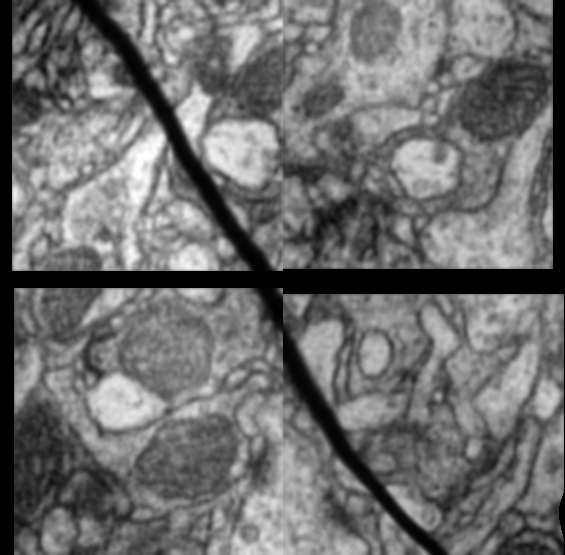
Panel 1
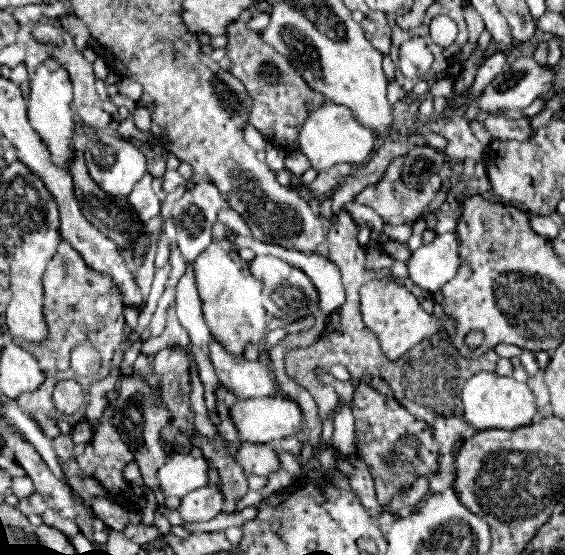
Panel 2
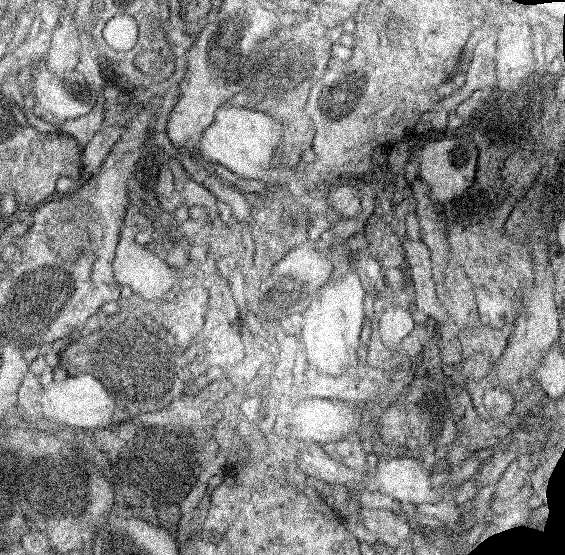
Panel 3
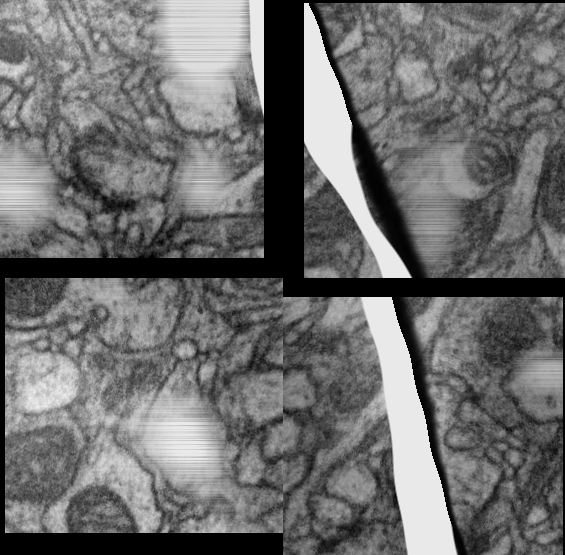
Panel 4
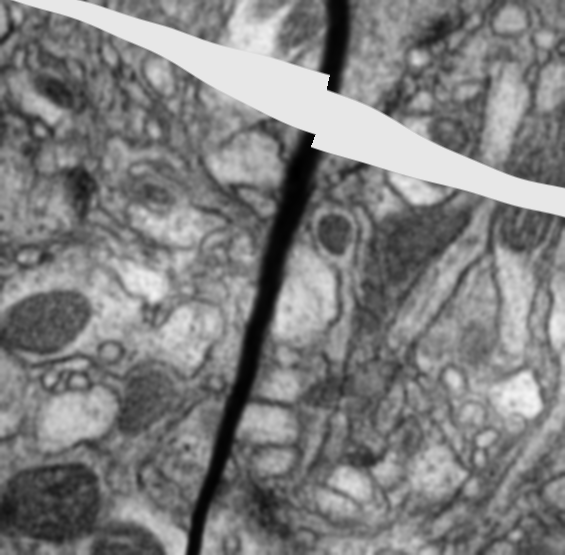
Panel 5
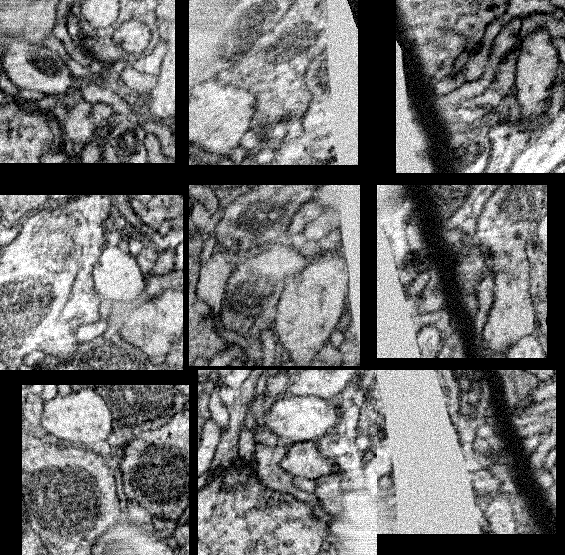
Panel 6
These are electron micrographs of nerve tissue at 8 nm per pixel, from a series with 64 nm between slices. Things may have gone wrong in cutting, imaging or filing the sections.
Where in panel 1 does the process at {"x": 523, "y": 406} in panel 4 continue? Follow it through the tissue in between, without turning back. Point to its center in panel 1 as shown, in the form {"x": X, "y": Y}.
{"x": 549, "y": 397}

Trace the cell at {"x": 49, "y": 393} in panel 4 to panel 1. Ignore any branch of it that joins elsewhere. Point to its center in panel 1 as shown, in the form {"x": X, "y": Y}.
{"x": 123, "y": 404}

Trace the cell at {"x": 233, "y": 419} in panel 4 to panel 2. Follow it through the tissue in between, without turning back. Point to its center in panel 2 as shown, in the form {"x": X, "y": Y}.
{"x": 259, "y": 421}

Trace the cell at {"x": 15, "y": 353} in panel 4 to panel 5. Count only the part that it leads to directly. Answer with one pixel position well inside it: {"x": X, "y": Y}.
{"x": 36, "y": 394}

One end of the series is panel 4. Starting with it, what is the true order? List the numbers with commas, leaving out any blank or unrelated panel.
4, 5, 2, 6, 3, 1

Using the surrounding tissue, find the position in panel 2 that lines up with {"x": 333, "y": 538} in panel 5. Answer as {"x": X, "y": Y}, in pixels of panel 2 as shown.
{"x": 210, "y": 533}

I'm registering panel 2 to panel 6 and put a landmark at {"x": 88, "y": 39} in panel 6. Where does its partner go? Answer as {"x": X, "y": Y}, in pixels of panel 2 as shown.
{"x": 455, "y": 63}

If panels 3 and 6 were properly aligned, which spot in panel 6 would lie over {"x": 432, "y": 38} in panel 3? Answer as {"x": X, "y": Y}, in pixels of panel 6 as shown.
{"x": 439, "y": 34}

